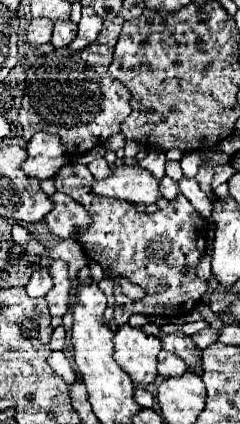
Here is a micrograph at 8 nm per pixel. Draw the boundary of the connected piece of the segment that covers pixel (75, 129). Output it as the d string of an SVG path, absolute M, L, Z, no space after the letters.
M122 16L104 20L104 28L88 48L78 52L72 48L58 48L36 58L34 66L26 72L26 90L20 108L22 138L26 142L30 142L32 134L38 130L58 134L68 154L80 156L102 146L112 134L120 132L120 124L132 112L130 90L122 82L110 78L108 66L112 62L122 24Z

